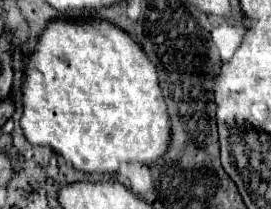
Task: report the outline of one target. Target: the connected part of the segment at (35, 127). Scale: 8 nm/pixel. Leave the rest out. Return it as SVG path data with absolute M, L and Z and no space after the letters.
M50 22L30 56L22 90L24 114L20 122L28 142L54 148L66 162L86 174L116 174L124 162L152 166L170 146L170 114L158 86L158 72L144 50L110 22Z

